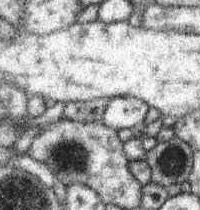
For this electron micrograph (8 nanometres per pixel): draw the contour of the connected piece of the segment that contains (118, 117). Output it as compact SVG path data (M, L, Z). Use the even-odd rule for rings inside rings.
M115 97L111 99L101 120L107 123L107 126L118 131L123 130L123 128L141 129L141 125L144 124L151 107L146 100L137 97Z

